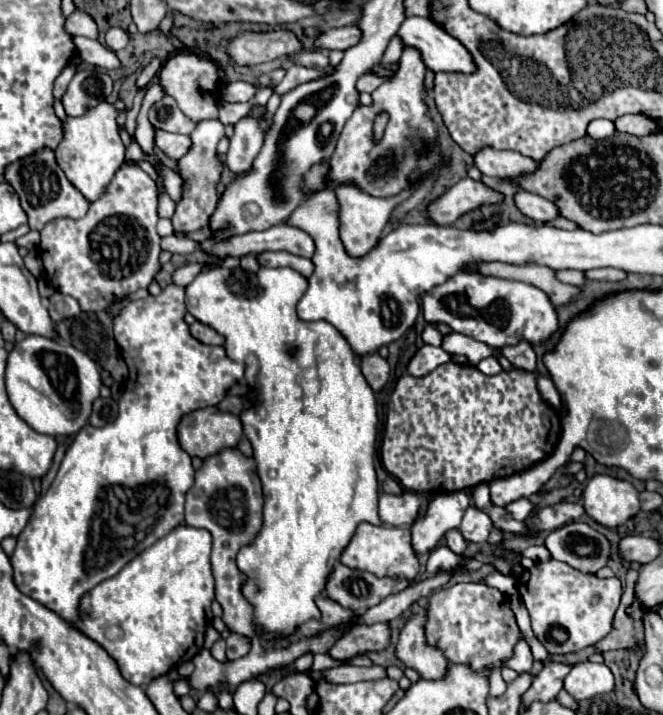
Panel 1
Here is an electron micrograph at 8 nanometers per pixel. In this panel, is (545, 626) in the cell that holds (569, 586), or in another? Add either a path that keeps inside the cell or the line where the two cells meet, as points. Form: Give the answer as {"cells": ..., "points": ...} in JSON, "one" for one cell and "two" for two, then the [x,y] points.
{"cells":"one","points":[[553,604]]}

